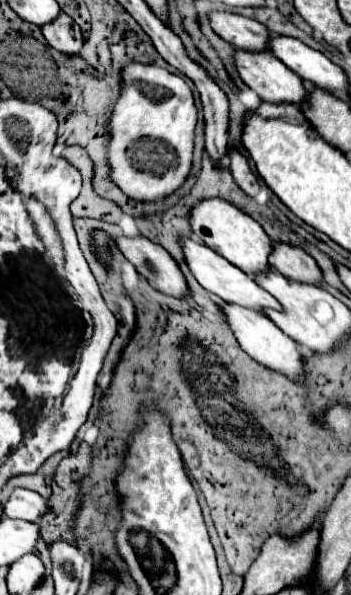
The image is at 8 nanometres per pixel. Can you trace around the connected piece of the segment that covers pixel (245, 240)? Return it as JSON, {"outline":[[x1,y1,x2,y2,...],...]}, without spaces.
{"outline":[[209,198,209,200,199,202,199,206,191,210,191,226,193,226,195,236,203,244,207,244,211,250,227,258,231,264,235,264,249,276,267,274,273,270,269,264,269,256,273,250,271,238,267,236,267,232,261,228,259,222,255,222,251,216,247,216,233,204,219,198]]}

